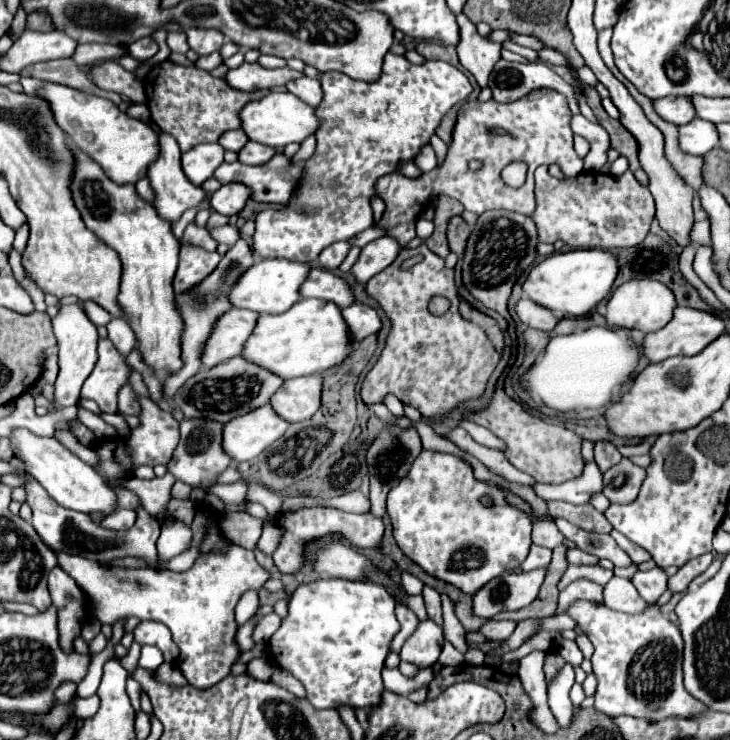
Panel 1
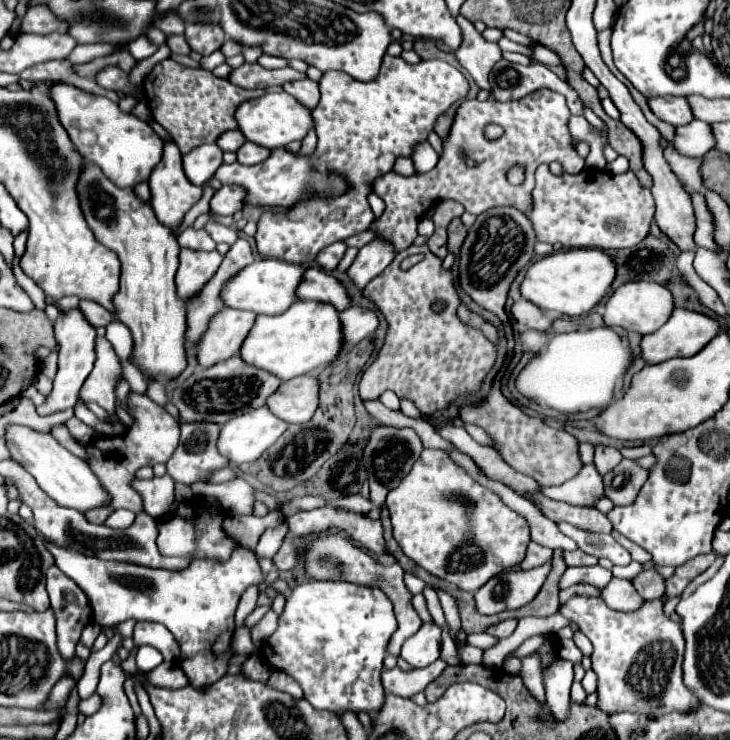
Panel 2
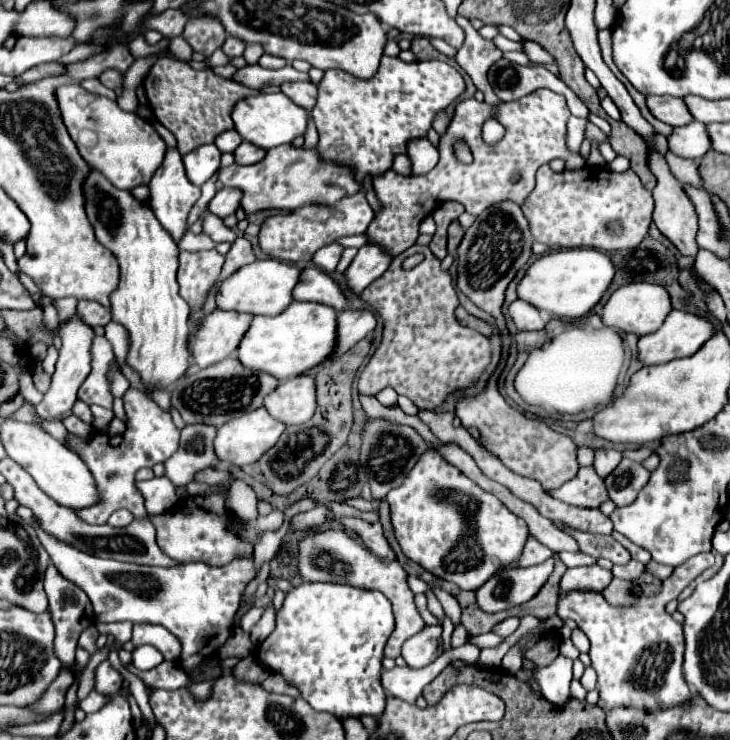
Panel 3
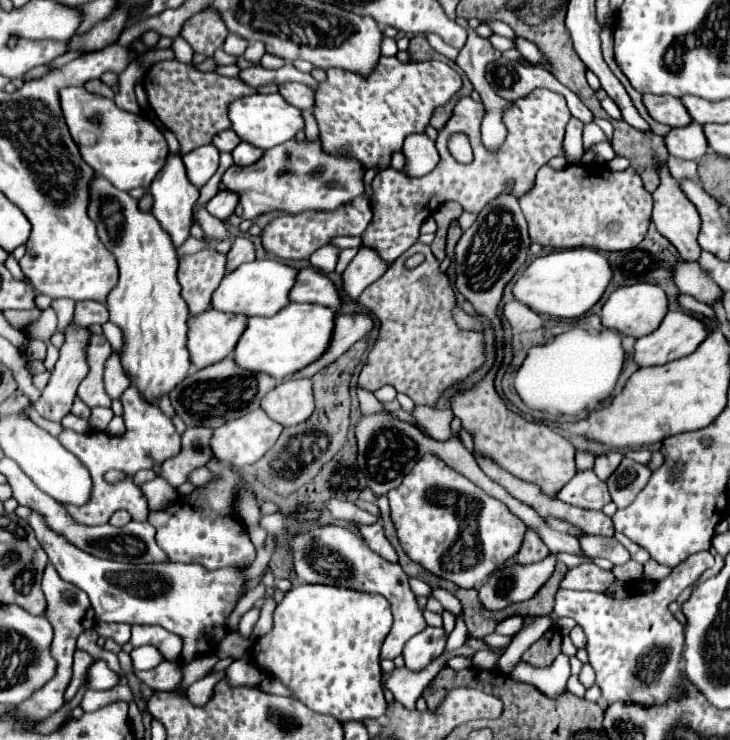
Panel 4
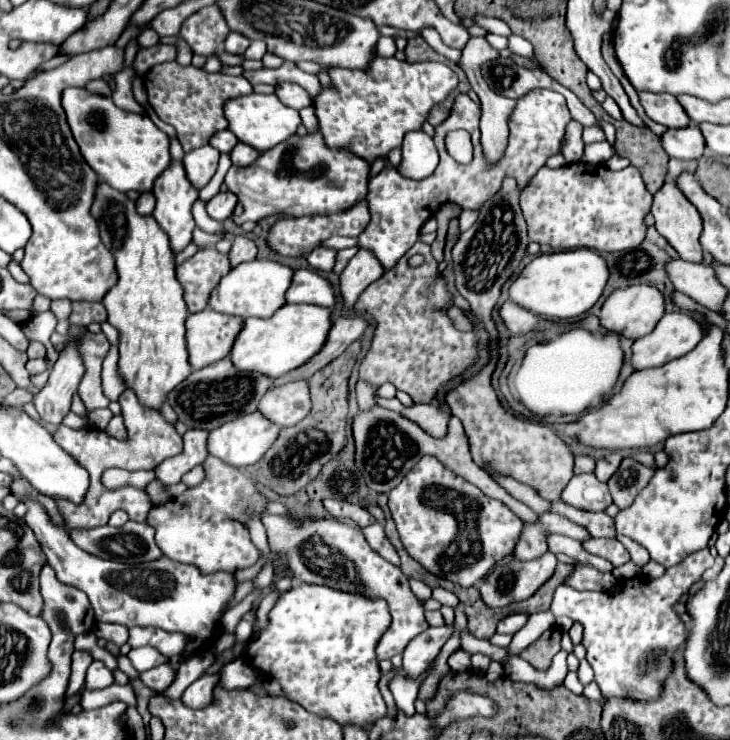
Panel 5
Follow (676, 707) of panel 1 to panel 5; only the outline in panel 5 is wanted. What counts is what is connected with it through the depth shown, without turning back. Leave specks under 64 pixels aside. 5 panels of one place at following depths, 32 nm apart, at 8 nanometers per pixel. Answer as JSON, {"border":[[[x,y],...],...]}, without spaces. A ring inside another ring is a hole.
{"border":[[[708,548],[686,556],[680,564],[668,568],[660,578],[626,580],[618,594],[614,592],[580,592],[570,586],[558,586],[552,600],[554,616],[570,616],[584,626],[586,660],[594,668],[594,682],[600,686],[604,700],[634,698],[658,700],[664,680],[672,674],[672,658],[686,640],[686,626],[672,610],[672,604],[690,590],[714,564]]]}

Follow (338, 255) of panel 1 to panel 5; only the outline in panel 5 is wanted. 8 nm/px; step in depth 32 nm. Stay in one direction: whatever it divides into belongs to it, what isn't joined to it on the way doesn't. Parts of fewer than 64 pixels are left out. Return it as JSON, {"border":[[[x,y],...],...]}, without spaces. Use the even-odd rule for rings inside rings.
{"border":[[[320,246],[320,248],[316,248],[312,254],[308,254],[306,260],[308,260],[308,264],[310,264],[312,268],[322,270],[322,272],[330,272],[330,270],[334,268],[334,262],[336,262],[336,250]]]}

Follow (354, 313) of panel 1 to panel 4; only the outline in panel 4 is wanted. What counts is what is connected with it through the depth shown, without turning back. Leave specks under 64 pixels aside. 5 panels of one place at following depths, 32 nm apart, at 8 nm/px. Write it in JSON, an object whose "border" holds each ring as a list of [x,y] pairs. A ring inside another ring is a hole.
{"border":[[[338,314],[334,338],[328,352],[314,364],[296,372],[292,378],[312,378],[320,368],[332,364],[338,356],[342,356],[354,342],[362,340],[372,328],[374,328],[374,320],[370,314]]]}

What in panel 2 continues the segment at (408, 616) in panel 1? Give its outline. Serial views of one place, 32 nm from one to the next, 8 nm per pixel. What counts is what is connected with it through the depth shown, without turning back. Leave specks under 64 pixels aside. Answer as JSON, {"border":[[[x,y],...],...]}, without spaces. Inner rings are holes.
{"border":[[[320,534],[312,538],[312,546],[306,554],[306,570],[314,580],[346,580],[346,582],[354,582],[354,584],[368,584],[368,586],[378,586],[386,592],[386,596],[390,596],[390,600],[394,602],[394,614],[398,620],[398,630],[396,634],[392,634],[390,644],[388,644],[388,654],[398,656],[400,648],[404,644],[406,638],[410,638],[420,626],[422,620],[418,618],[418,614],[414,612],[410,598],[412,594],[406,590],[404,586],[404,570],[400,568],[400,564],[390,564],[384,566],[376,560],[372,560],[360,546],[356,546],[346,534]]]}

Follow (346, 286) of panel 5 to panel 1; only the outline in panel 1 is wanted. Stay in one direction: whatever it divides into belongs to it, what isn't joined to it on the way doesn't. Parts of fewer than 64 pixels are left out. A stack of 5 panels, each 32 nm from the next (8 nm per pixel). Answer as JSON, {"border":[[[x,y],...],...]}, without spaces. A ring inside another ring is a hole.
{"border":[[[390,236],[372,240],[362,248],[360,260],[354,264],[352,274],[360,282],[368,282],[372,276],[376,276],[386,266],[390,266],[396,260],[398,252],[400,252],[400,244],[396,244],[396,240],[390,240]]]}

